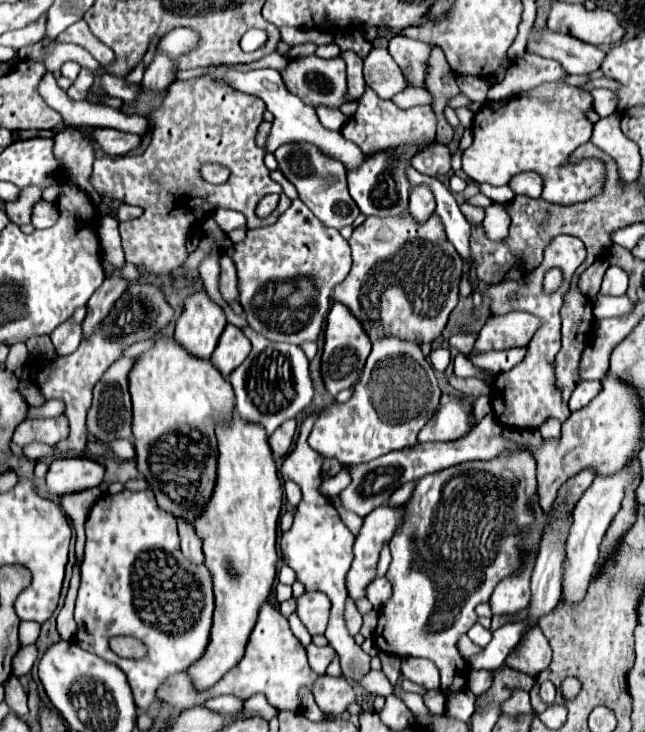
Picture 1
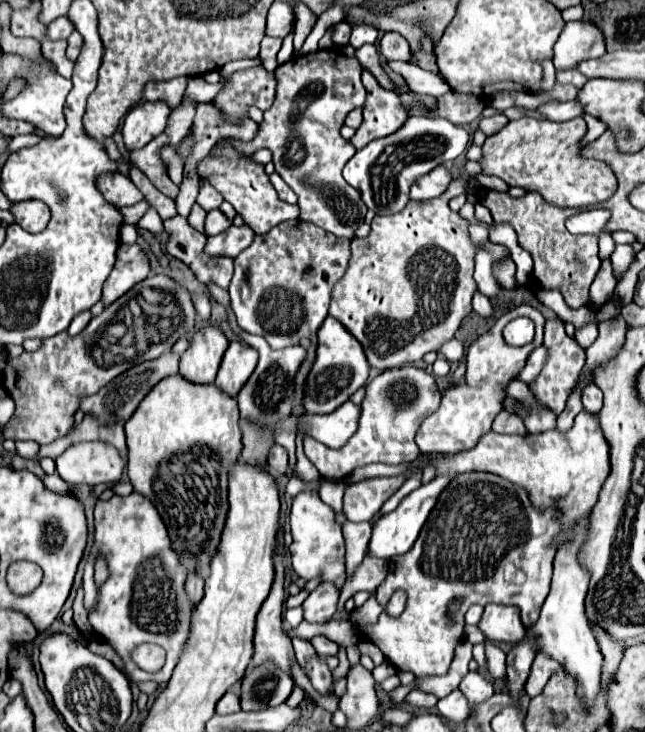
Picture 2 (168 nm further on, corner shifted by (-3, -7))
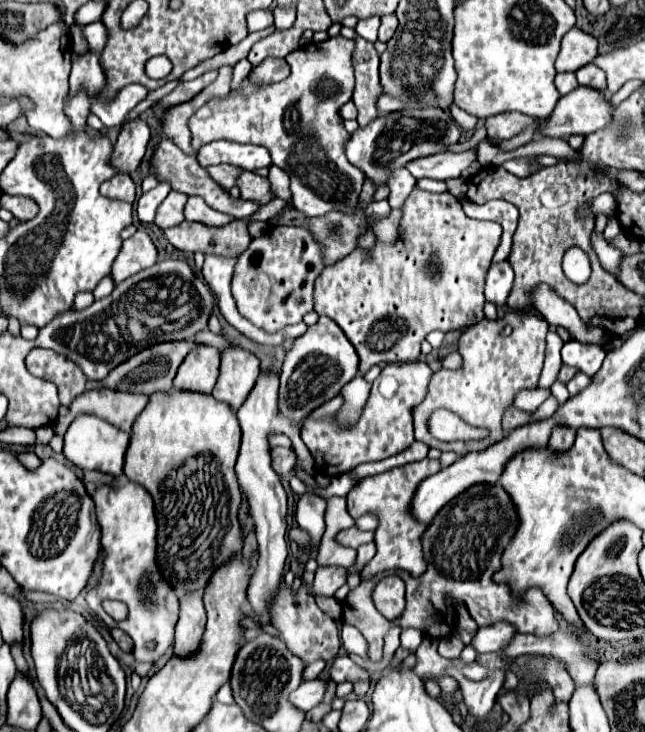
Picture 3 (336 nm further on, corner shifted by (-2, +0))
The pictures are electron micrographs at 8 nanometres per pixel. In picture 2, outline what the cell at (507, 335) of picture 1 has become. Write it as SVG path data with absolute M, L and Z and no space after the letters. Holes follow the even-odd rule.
M517 305L511 311L503 313L495 325L479 335L465 353L465 363L467 363L467 373L465 373L465 381L459 385L451 385L441 393L441 405L435 413L431 413L427 419L423 419L417 435L415 435L415 443L419 447L421 453L459 453L459 451L467 451L473 449L477 445L477 441L491 431L491 423L497 417L497 413L503 409L503 399L507 385L517 379L519 371L525 367L529 353L539 347L543 343L543 325L545 319L543 315L529 307L529 305ZM521 315L529 315L533 317L535 323L535 339L523 347L511 347L505 343L501 331L503 327L513 321L515 317Z

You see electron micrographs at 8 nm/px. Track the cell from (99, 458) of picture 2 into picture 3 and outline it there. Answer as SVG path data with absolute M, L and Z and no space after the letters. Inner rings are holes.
M82 414L70 424L64 436L64 456L80 470L98 470L104 474L120 476L124 468L124 452L128 448L128 440L130 440L130 434L110 426L108 422L92 414Z

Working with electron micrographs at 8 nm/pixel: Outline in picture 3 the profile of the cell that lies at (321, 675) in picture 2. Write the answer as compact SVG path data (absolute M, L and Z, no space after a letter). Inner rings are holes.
M288 586L280 588L270 606L270 622L272 626L280 630L282 640L286 642L288 650L296 654L304 664L312 664L316 660L332 662L336 658L338 648L340 648L338 624L316 606L314 596L310 594L308 586L302 586L296 592L292 592Z

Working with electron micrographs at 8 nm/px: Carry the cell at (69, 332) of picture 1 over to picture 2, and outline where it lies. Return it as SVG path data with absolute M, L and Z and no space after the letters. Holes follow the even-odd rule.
M83 311L81 315L77 315L73 321L71 321L71 325L69 325L69 335L77 335L77 333L81 333L81 329L85 329L85 325L91 321L91 311Z

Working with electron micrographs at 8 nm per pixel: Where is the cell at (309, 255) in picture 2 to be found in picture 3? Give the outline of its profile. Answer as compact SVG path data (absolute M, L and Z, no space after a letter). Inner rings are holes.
M270 226L262 236L252 238L248 250L238 258L232 276L232 296L238 312L254 326L266 332L280 332L284 326L302 322L304 314L314 310L314 282L326 268L322 244L302 226Z

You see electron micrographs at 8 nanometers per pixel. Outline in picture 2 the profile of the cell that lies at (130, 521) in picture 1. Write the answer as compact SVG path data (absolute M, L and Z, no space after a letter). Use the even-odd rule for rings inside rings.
M133 491L127 497L113 495L109 501L97 501L95 543L85 565L83 591L83 605L89 609L91 625L97 635L113 645L113 649L121 655L131 681L157 681L159 685L167 683L189 637L193 607L185 597L185 571L171 549L167 529L157 509L153 509L153 503L147 497ZM97 557L103 557L109 569L109 577L99 591L93 581L93 565ZM141 643L155 643L167 651L163 669L157 673L147 673L133 663L131 653Z

